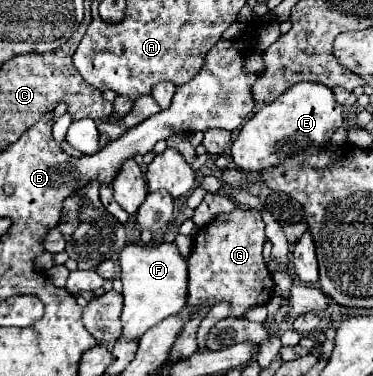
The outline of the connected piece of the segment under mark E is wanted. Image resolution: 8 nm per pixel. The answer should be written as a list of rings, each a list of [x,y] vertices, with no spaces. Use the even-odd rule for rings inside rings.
[[[303,82],[295,88],[289,88],[275,102],[259,106],[253,118],[249,118],[245,126],[235,134],[231,144],[231,156],[241,170],[259,172],[265,166],[283,162],[301,146],[325,146],[331,140],[333,132],[341,126],[343,106],[337,104],[333,90],[325,84]]]

